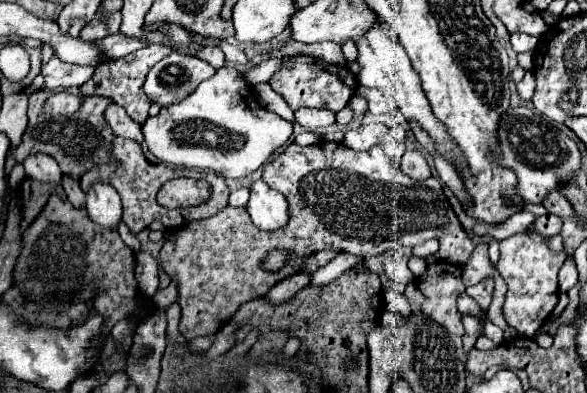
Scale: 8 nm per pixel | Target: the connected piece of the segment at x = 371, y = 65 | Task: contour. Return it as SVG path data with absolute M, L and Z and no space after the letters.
M377 19L373 23L373 27L363 37L355 39L355 45L357 45L357 51L359 51L357 63L361 65L361 71L357 75L359 83L365 85L365 87L377 87L383 93L387 93L389 97L393 97L397 107L405 115L405 119L419 121L421 127L437 143L437 147L443 153L443 157L449 161L447 153L453 153L453 145L449 145L449 137L445 137L445 129L441 129L441 125L437 125L437 119L433 117L433 113L429 109L429 101L425 101L425 93L421 93L421 81L417 81L417 73L413 69L405 49L401 49L401 43L391 41L387 31L385 31L385 27L381 25L381 19Z

